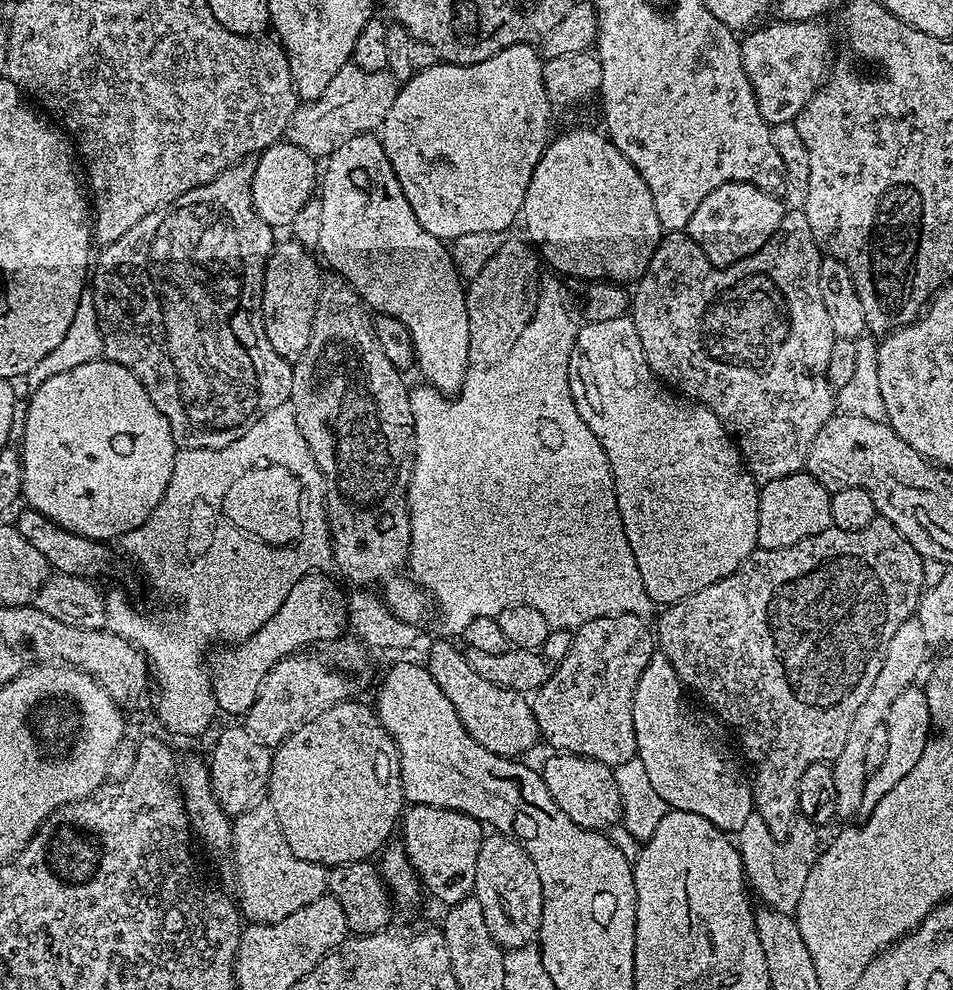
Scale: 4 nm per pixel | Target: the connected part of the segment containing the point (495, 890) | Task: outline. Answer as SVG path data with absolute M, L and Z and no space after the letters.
M488 834L480 841L478 866L476 867L476 886L474 898L482 908L482 918L486 920L486 930L490 932L496 944L505 950L520 950L525 946L528 936L534 929L528 925L528 912L536 908L537 897L519 896L516 892L504 888L507 884L524 884L528 880L527 866L529 857L516 851L517 841L506 836Z

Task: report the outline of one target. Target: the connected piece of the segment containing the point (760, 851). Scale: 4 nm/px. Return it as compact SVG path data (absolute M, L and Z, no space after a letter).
M754 814L750 818L746 818L746 822L742 822L742 830L738 834L738 847L740 861L744 863L744 874L747 883L753 893L756 891L760 895L759 903L774 909L775 912L792 914L795 913L798 906L798 898L802 896L802 886L806 886L808 869L822 851L822 843L820 844L820 836L816 833L819 832L817 825L810 820L803 818L793 819L787 831L789 831L788 837L785 840L776 840L775 834L772 833L775 831L761 816Z

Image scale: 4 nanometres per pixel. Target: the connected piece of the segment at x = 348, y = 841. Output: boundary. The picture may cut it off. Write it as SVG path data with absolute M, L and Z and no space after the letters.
M349 698L329 704L325 712L317 712L297 732L276 745L268 775L266 803L274 810L278 826L282 826L286 846L290 846L298 858L335 866L375 857L389 843L388 835L395 824L397 827L398 816L384 805L384 788L372 757L372 744L378 743L380 736L382 727L375 711L369 705L367 708L359 704L356 698Z

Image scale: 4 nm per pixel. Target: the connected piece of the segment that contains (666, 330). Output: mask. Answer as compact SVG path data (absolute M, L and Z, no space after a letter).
M788 210L784 213L784 221L778 231L770 237L754 254L750 254L737 264L717 266L702 254L702 250L684 232L670 232L661 235L656 253L648 263L647 273L640 277L635 285L636 296L630 300L630 318L638 330L638 338L642 342L642 350L646 354L646 362L652 367L653 373L661 381L667 382L677 393L698 404L704 404L724 424L724 429L732 437L747 471L757 481L767 482L786 478L790 474L801 471L809 446L823 424L834 415L834 400L828 396L804 396L816 384L816 379L827 377L831 356L837 351L838 338L834 334L834 326L830 326L830 317L826 314L826 306L822 302L822 290L818 290L818 270L822 259L822 249L816 243L810 230L810 222L802 210Z

